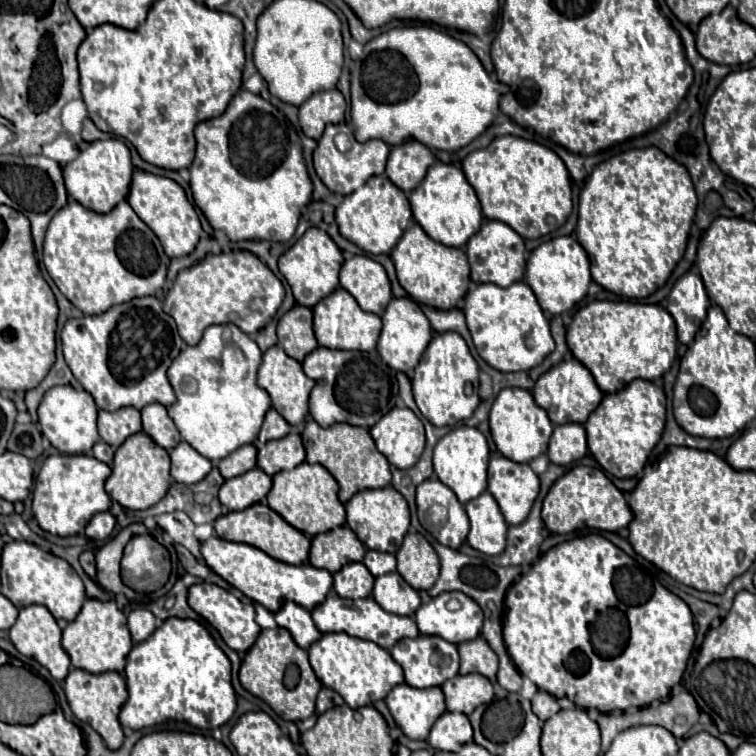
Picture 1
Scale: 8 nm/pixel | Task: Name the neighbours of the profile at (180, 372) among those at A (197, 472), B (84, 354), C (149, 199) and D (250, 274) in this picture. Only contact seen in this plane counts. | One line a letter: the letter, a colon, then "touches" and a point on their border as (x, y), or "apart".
A: touches (198, 451)
B: touches (169, 380)
C: apart
D: touches (219, 324)

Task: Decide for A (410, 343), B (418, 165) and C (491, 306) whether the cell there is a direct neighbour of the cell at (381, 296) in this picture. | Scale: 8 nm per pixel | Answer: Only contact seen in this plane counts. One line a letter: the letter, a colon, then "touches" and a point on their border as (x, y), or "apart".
A: touches (386, 305)
B: apart
C: apart

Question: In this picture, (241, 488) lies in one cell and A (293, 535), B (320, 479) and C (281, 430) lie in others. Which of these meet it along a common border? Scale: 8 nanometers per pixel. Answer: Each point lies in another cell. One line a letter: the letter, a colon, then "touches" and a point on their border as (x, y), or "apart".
A: touches (246, 507)
B: touches (269, 488)
C: apart

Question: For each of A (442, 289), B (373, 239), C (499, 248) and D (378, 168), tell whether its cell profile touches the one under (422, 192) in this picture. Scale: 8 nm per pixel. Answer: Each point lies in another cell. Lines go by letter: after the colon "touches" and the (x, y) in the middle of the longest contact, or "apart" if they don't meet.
A: touches (435, 239)
B: touches (410, 208)
C: touches (473, 234)
D: apart

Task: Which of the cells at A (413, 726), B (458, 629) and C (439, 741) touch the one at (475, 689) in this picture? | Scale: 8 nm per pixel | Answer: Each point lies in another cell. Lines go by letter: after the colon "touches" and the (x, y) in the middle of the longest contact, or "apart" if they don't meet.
A: touches (443, 698)
B: apart
C: touches (458, 712)

